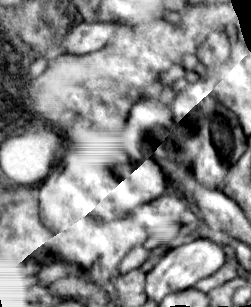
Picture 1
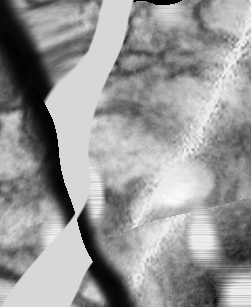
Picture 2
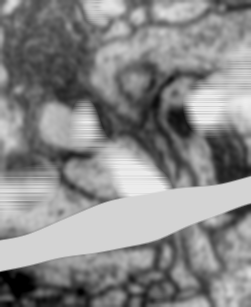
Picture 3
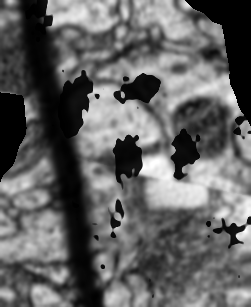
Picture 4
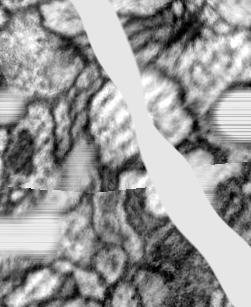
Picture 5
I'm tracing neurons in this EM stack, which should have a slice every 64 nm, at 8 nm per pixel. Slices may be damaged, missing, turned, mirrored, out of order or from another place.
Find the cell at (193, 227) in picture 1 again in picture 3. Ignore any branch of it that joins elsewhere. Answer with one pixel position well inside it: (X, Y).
(159, 292)

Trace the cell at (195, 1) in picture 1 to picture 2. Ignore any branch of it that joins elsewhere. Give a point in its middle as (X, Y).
(20, 264)

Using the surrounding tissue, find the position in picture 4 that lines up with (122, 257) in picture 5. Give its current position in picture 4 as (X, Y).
(114, 253)

